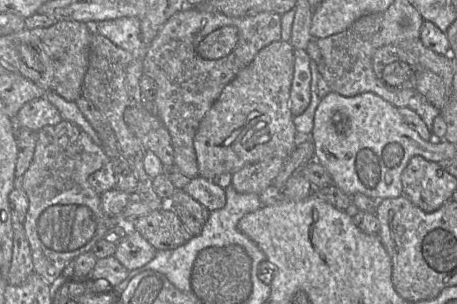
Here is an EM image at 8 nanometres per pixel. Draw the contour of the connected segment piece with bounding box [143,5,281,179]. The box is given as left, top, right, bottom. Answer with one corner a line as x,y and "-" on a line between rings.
186,6
172,15
162,26
153,41
146,46
143,57
143,72
154,79
156,95
152,112
168,130
174,151
174,166
188,178
198,177
198,164
194,149
194,138
199,125
220,96
225,86
237,73
246,67
263,47
281,40
281,15
260,12
246,17
230,17
222,13
200,10

